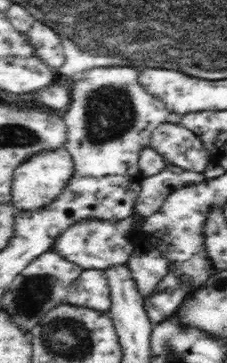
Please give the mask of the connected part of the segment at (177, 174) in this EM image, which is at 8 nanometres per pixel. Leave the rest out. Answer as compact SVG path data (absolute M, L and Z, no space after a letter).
M173 164L165 167L152 176L144 176L140 181L140 192L134 204L134 211L142 217L149 217L159 211L167 197L185 186L206 182L202 173L197 173Z

